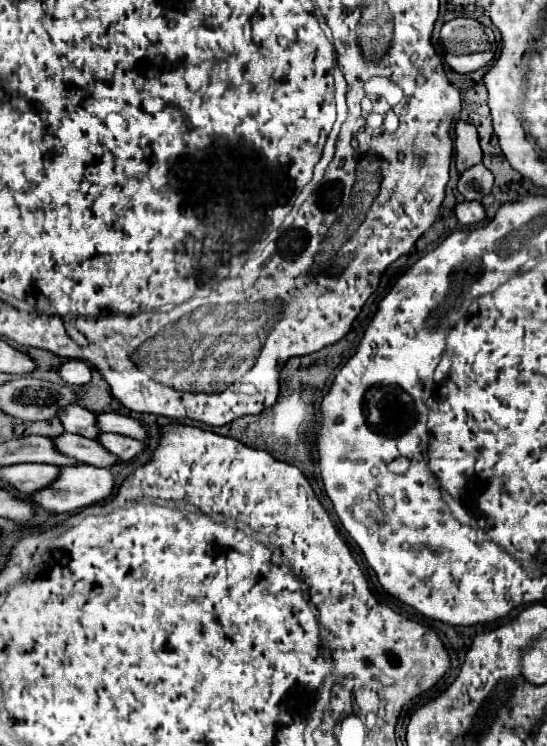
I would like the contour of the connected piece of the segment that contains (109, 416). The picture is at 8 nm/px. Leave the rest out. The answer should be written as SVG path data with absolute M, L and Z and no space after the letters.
M100 413L98 415L98 425L102 431L112 431L112 433L122 433L140 441L148 439L148 429L142 421L132 419L128 415L118 415L118 413Z

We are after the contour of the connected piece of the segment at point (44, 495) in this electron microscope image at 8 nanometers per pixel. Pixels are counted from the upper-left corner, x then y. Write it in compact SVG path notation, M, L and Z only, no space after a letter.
M92 465L60 467L56 483L38 491L34 501L56 513L70 513L108 499L114 491L114 477L108 469Z

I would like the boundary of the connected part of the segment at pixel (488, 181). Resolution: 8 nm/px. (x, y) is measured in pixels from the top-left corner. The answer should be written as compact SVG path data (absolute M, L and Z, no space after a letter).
M478 163L478 165L470 167L466 173L462 173L460 181L458 181L460 193L466 199L476 199L476 201L482 201L492 191L492 185L494 185L494 175L482 163Z

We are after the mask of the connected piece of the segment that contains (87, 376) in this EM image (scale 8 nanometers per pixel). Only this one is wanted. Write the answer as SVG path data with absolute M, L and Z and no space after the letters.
M66 361L58 373L70 385L86 385L92 379L92 371L84 361Z

